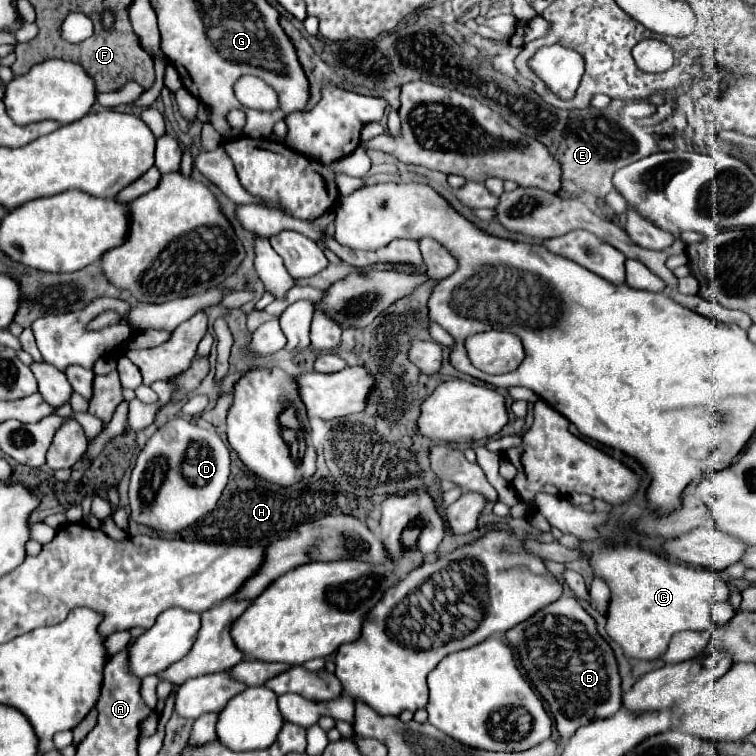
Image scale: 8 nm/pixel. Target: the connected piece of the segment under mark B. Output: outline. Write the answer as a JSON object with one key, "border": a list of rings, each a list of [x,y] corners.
{"border":[[[562,596],[560,600],[548,604],[528,620],[516,624],[512,630],[508,630],[506,640],[510,646],[518,650],[520,664],[526,670],[530,682],[534,688],[540,692],[540,696],[546,700],[548,710],[554,716],[556,730],[564,740],[568,740],[580,726],[590,724],[592,720],[604,720],[612,718],[618,708],[622,706],[620,702],[620,672],[618,672],[618,662],[616,656],[610,648],[610,644],[598,634],[596,620],[580,606],[576,596]]]}

